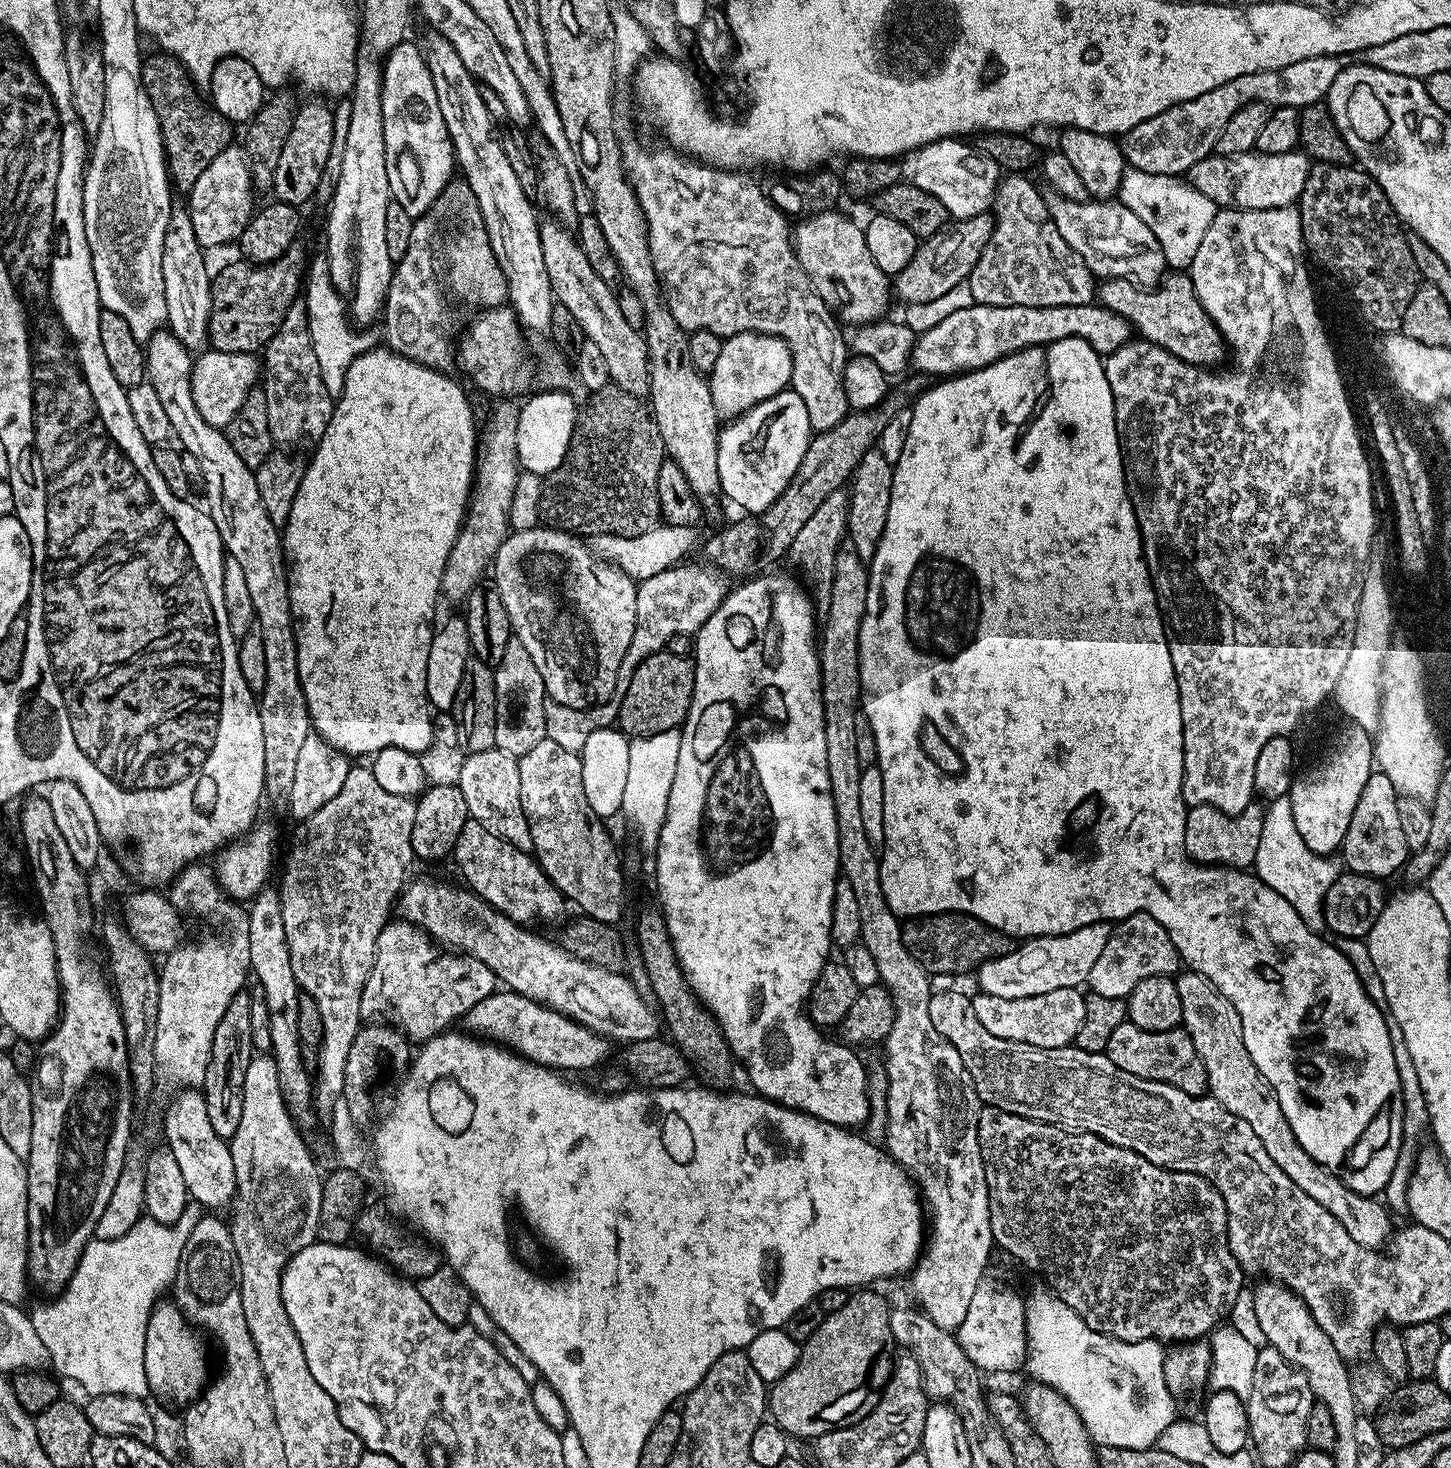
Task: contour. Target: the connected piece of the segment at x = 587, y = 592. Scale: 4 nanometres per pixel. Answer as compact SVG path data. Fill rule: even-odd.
M537 526L521 532L513 531L496 551L494 572L495 568L494 586L498 590L498 594L502 594L502 603L506 606L506 614L510 614L512 635L522 642L522 646L526 646L530 658L534 658L534 666L538 666L538 674L542 674L547 699L577 710L594 708L598 704L605 704L607 700L611 700L616 689L616 679L618 678L618 670L622 666L622 658L626 658L626 650L630 650L630 638L634 638L634 630L636 629L637 581L623 573L620 567L597 559L595 553L581 537L570 532L561 532L559 528L551 526Z

